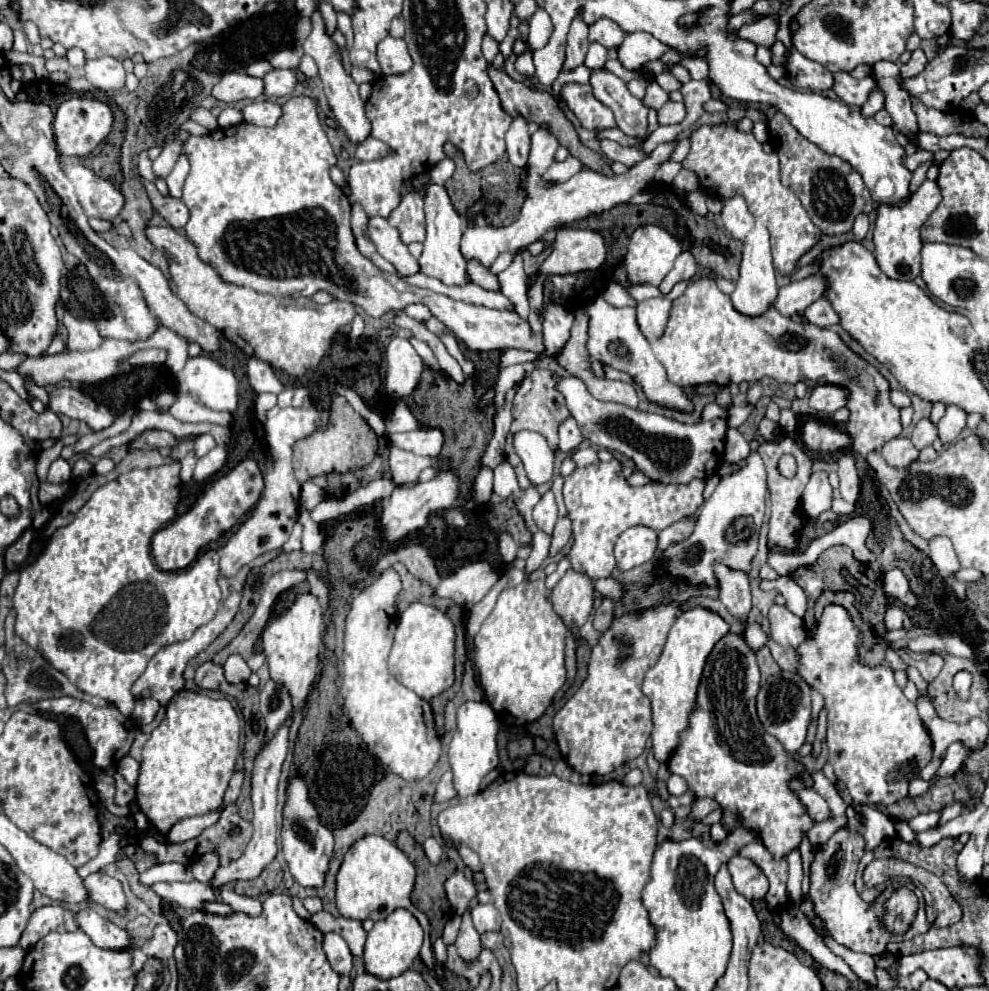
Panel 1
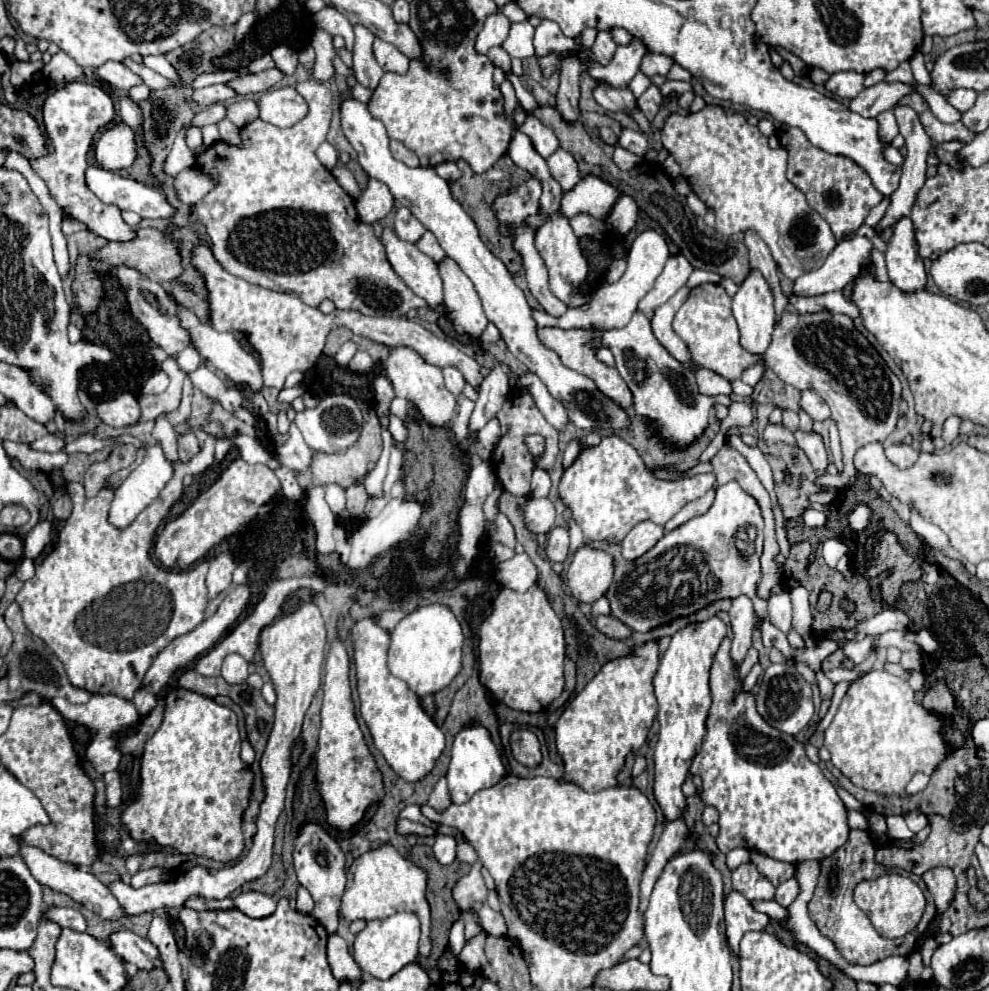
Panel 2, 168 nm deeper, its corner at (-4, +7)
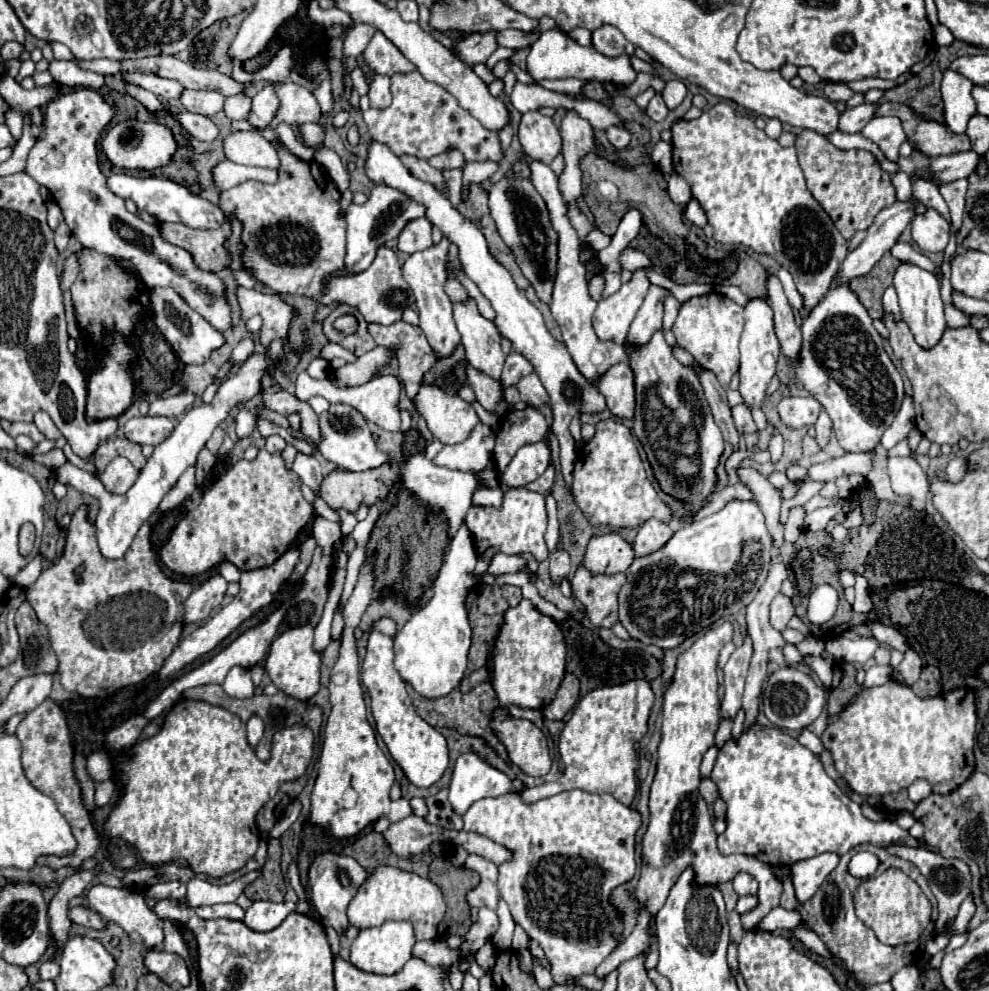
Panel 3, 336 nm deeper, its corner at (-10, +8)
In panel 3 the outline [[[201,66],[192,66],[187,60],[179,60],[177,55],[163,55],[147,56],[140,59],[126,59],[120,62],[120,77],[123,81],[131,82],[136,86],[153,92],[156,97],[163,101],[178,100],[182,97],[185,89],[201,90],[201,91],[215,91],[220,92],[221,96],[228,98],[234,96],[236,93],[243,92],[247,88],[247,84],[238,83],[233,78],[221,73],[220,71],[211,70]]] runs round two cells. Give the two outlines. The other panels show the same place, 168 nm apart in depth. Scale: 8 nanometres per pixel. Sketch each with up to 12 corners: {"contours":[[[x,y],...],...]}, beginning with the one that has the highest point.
{"contours":[[[177,55],[120,62],[120,75],[143,72],[180,82],[185,89],[228,98],[247,84]],[[143,72],[120,75],[123,81],[153,92],[163,101],[178,100],[183,84]]]}

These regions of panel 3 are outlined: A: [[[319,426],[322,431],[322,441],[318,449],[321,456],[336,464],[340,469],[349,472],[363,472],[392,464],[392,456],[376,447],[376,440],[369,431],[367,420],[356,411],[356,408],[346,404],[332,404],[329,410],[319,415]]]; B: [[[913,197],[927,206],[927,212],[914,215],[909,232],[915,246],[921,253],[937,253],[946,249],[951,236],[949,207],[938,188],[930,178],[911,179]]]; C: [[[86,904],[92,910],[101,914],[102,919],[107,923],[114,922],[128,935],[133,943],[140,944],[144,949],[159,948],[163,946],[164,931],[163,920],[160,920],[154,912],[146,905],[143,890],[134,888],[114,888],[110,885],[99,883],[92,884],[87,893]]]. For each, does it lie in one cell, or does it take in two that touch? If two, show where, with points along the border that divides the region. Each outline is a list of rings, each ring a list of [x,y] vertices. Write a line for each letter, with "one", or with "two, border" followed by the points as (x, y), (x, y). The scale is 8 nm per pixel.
A: one
B: two, border (927, 207), (935, 209), (950, 223)
C: one

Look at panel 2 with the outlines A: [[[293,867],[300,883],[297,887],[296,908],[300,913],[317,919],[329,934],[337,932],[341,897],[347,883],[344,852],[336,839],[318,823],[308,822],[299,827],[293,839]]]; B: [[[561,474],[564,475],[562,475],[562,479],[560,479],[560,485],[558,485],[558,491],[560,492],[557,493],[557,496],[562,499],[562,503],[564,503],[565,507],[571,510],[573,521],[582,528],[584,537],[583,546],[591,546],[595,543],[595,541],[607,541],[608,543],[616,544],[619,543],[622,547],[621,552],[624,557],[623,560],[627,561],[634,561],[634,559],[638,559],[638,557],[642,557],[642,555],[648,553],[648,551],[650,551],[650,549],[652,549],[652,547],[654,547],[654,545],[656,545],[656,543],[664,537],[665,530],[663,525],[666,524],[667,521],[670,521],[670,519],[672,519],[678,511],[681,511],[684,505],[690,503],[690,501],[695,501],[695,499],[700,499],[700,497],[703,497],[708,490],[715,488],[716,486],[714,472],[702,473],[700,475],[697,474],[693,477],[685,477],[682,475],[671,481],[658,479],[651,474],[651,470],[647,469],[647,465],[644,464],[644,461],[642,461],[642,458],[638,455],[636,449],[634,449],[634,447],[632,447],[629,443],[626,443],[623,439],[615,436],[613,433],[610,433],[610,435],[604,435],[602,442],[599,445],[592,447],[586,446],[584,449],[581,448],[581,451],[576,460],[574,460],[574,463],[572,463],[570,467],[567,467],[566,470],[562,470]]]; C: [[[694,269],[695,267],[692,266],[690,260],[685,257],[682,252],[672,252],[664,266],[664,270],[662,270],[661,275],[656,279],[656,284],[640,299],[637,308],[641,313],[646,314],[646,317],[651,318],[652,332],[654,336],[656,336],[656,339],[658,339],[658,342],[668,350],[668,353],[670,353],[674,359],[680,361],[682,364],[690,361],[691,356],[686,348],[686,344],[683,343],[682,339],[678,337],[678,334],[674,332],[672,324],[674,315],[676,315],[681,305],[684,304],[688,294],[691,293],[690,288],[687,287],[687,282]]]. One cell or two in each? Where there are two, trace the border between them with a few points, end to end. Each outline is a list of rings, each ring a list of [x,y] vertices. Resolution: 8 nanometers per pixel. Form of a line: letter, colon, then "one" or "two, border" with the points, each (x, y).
A: two, border (300, 886), (303, 886), (309, 892), (314, 902), (313, 909), (309, 914)
B: two, border (662, 526), (649, 519), (642, 520), (622, 538), (620, 543)
C: two, border (686, 286), (682, 286), (662, 303), (653, 312), (651, 317)

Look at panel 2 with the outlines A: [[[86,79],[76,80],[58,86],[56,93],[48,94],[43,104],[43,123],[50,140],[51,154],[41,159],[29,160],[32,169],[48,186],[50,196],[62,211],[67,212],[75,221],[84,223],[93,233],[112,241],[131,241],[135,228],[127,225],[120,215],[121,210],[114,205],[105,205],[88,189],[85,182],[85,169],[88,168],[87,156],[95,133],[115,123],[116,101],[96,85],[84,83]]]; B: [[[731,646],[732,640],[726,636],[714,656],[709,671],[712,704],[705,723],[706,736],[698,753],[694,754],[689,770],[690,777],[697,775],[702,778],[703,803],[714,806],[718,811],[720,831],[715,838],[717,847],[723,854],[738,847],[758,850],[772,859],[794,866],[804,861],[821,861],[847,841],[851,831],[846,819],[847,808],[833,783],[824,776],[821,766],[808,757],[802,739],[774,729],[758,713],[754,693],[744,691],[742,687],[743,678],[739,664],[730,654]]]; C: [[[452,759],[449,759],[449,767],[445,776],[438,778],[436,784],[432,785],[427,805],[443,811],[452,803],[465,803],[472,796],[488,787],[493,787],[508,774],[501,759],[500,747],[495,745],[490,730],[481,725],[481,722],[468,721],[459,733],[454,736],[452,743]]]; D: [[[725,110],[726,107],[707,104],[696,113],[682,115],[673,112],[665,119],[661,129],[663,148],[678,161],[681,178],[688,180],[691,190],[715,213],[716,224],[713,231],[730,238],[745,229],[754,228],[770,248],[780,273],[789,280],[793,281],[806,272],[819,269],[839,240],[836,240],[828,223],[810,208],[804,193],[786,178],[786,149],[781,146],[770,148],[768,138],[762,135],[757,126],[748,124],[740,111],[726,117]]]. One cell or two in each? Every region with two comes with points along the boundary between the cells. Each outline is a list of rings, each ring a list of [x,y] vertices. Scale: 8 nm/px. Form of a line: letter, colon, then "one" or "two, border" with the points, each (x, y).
A: one
B: one
C: two, border (445, 775), (449, 797), (452, 802)
D: one

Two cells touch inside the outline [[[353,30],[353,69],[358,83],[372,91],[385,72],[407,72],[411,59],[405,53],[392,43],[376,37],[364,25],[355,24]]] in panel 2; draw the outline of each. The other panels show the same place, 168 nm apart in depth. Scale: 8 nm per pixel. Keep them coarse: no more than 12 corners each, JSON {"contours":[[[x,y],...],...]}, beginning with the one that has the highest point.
{"contours":[[[355,24],[355,79],[372,91],[385,73],[374,56],[376,35]],[[376,37],[373,50],[384,72],[407,72],[411,59]]]}

